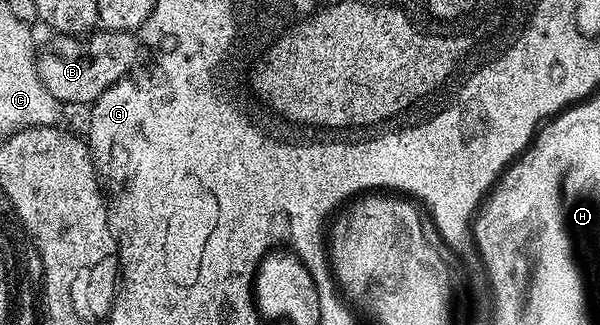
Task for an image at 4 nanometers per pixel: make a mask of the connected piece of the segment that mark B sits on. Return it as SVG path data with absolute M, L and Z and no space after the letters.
M93 31L83 39L76 35L53 38L45 49L39 50L36 66L46 91L65 106L91 106L113 84L125 80L120 69L124 69L124 65L128 67L128 57L124 57L124 49L128 49L128 31Z

